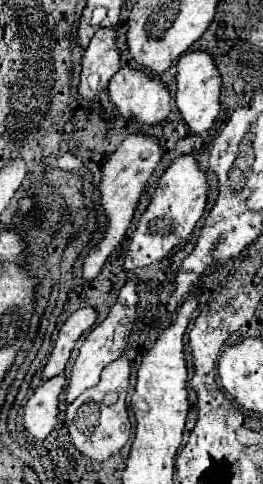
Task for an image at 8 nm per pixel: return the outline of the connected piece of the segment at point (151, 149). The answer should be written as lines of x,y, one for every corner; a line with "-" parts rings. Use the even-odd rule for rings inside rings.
134,132
134,134
126,136
126,140
118,146
118,150
112,154
112,158
104,164
104,168
102,168
104,176
102,176
102,184
100,184
100,192
102,192
100,204
106,210
110,226
108,226
106,238
84,260
84,266
82,266
82,280
84,282
94,280
100,274
100,268
104,266
106,258
124,240
126,230
128,230
128,226
134,218
138,200
142,196
142,190
144,190
146,182
150,180
152,172
156,170
156,166
160,164
162,154
164,154
164,150
162,150
162,146
158,144
158,140
154,136
148,136
144,132

